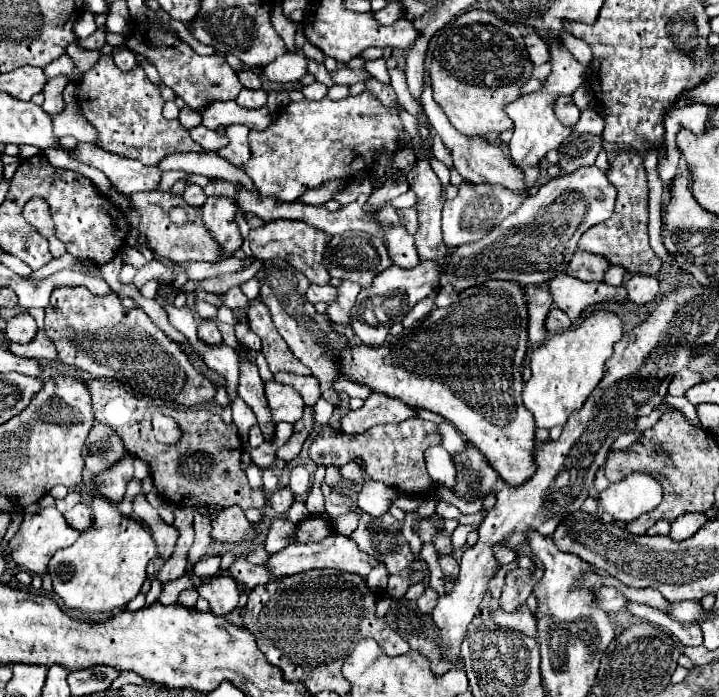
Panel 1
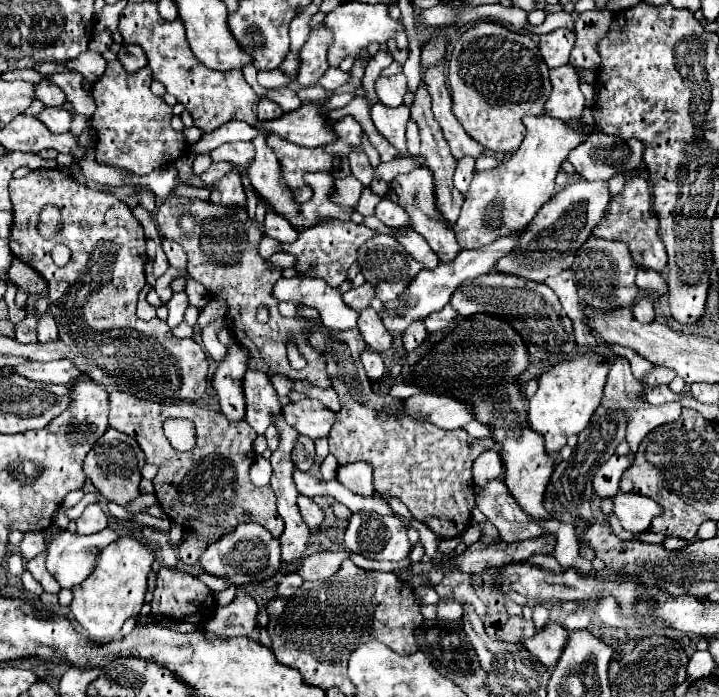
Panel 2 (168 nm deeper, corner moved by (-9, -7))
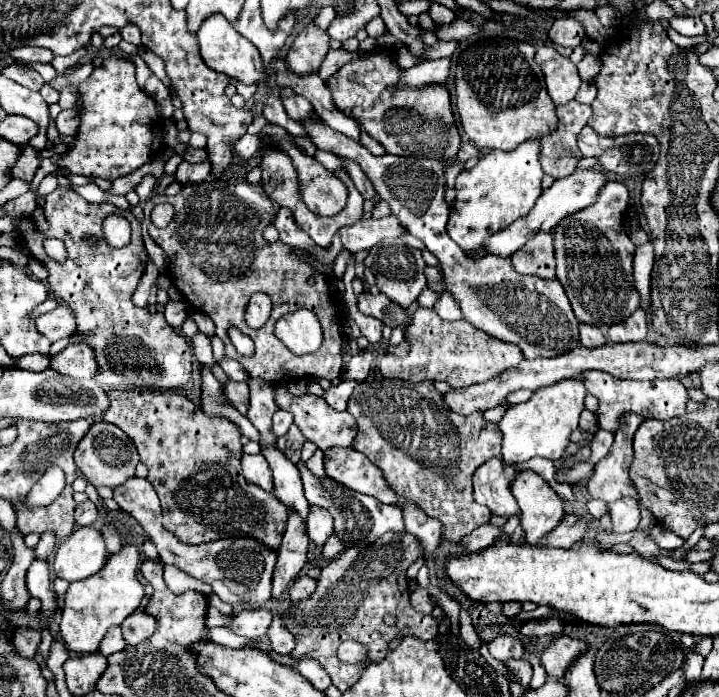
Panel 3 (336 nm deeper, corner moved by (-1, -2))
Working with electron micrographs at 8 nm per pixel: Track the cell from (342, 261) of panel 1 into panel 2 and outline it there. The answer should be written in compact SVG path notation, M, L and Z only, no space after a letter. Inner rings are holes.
M375 236L369 242L365 242L365 246L361 246L359 250L357 262L361 264L361 272L365 280L375 286L377 298L381 302L397 300L405 292L405 286L409 286L409 282L413 282L413 278L423 270L423 264L413 256L409 256L393 236Z

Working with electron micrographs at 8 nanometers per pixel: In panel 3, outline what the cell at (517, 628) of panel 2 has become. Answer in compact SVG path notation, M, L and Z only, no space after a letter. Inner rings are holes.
M507 633L497 635L493 641L489 641L489 651L501 663L507 661L509 657L523 657L525 653L521 639L515 635L507 635Z

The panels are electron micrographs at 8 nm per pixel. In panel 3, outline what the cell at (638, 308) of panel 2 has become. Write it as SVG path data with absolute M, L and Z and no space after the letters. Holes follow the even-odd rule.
M639 307L625 321L609 327L609 341L627 343L627 341L643 341L647 335L647 313Z

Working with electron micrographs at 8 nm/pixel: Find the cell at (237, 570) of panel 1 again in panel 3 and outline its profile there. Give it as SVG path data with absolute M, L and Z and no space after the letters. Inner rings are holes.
M307 575L303 577L297 577L291 585L291 591L289 591L289 599L295 603L295 601L301 601L301 599L307 599L311 593L315 591L315 581Z

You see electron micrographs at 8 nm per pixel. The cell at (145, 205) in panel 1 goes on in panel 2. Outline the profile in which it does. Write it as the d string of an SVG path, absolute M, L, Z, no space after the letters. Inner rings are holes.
M171 194L167 196L167 200L159 204L157 226L163 238L175 240L183 246L189 258L189 274L207 288L211 298L223 300L227 304L225 322L233 330L235 340L249 350L249 362L247 362L249 370L261 370L267 376L283 374L289 376L291 380L309 380L309 384L319 388L331 386L331 378L325 370L327 366L325 356L319 350L313 350L313 346L297 340L299 348L307 358L307 366L303 370L295 370L287 362L287 338L289 336L295 338L301 326L311 330L313 322L303 322L299 318L285 318L279 314L277 310L279 300L273 296L273 286L283 274L281 268L273 266L271 262L259 256L259 242L263 238L261 222L257 222L257 218L249 218L247 206L213 206L213 202L209 200L205 202L193 198L177 198L175 194ZM183 212L189 212L195 218L195 230L191 234L185 234L179 228L177 220ZM259 306L269 308L271 316L269 322L265 324L259 324L255 320L255 310Z

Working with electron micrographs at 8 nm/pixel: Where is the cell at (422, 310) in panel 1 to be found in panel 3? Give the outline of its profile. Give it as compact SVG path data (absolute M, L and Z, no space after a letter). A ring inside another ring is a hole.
M445 291L439 301L435 303L435 313L445 319L445 321L455 321L455 319L461 319L461 311L459 311L459 305L453 301L453 297L449 297L449 293Z

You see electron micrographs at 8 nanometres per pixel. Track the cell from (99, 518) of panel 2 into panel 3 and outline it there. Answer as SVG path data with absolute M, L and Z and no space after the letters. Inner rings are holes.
M87 499L85 503L81 503L81 505L75 507L75 523L77 523L77 527L91 525L97 517L99 517L97 507L95 507L95 503L89 501L89 499Z

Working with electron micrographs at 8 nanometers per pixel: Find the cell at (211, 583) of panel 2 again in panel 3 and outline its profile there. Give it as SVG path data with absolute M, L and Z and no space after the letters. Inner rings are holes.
M165 565L165 583L173 593L183 593L183 591L199 591L203 595L211 595L211 587L199 579L193 579L185 571L177 569L175 565Z

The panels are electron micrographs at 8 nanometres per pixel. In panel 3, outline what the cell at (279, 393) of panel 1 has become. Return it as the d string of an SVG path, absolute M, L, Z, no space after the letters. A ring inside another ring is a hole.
M279 387L277 389L277 397L275 397L277 405L289 413L293 413L293 419L295 419L295 425L301 429L301 433L305 435L305 439L313 441L321 451L337 445L337 447L349 447L355 433L357 433L357 425L353 421L353 417L343 411L335 411L331 409L323 397L317 397L317 395L301 395L301 397L295 397L291 395L285 387Z

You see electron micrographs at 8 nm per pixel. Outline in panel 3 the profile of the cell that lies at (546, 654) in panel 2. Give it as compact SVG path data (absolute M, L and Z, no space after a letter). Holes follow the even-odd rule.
M561 635L555 637L547 649L541 651L541 665L545 667L547 675L561 679L561 673L565 673L565 665L569 665L569 661L573 661L573 657L577 657L577 653L585 651L587 643Z

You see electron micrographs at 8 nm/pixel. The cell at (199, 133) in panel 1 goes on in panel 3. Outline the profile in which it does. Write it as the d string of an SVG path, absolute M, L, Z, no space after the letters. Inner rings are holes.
M243 135L243 137L233 145L235 155L237 155L237 159L239 159L241 163L249 161L249 159L259 151L259 147L261 147L261 139L255 137L255 135Z

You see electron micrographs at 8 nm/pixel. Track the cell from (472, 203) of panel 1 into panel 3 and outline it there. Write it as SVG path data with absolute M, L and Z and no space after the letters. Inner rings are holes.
M529 139L515 151L489 151L477 161L475 167L459 173L455 183L457 197L449 215L447 233L465 253L479 251L483 247L483 241L491 233L503 229L505 225L511 225L517 217L533 209L543 191L543 169L539 163L539 155L541 139Z

